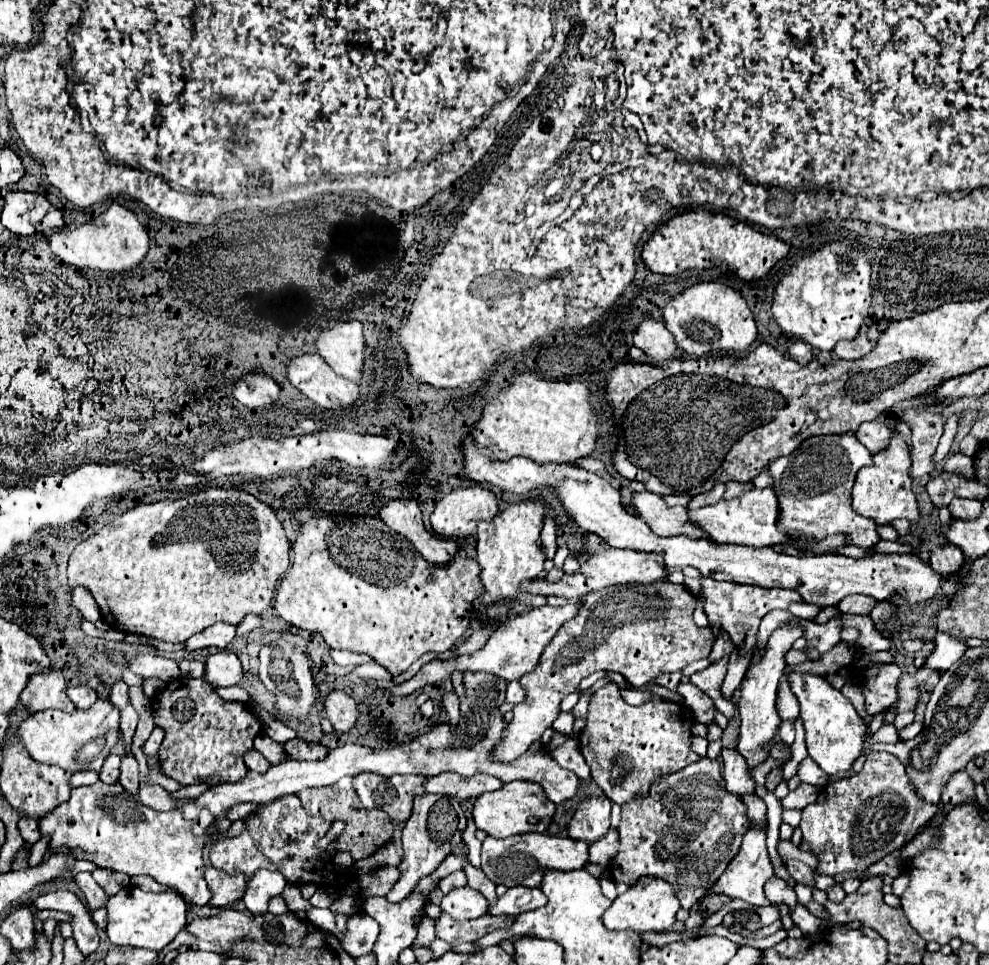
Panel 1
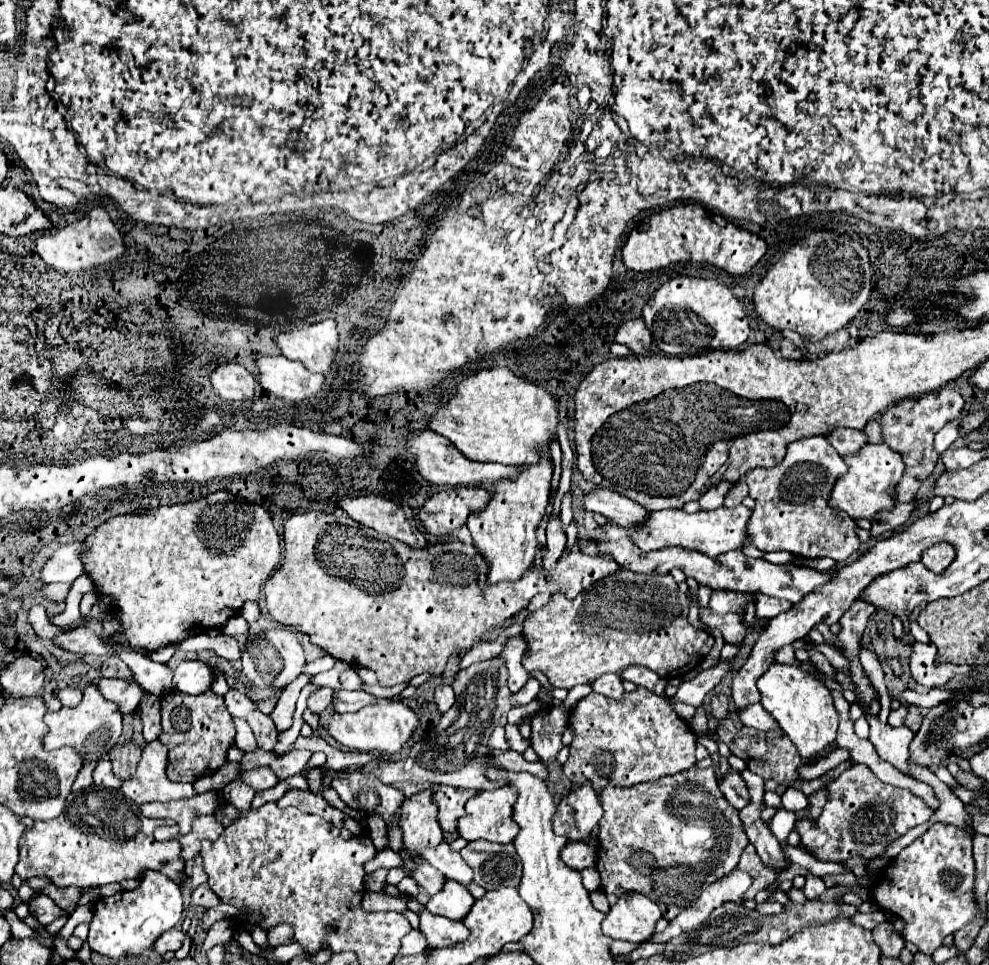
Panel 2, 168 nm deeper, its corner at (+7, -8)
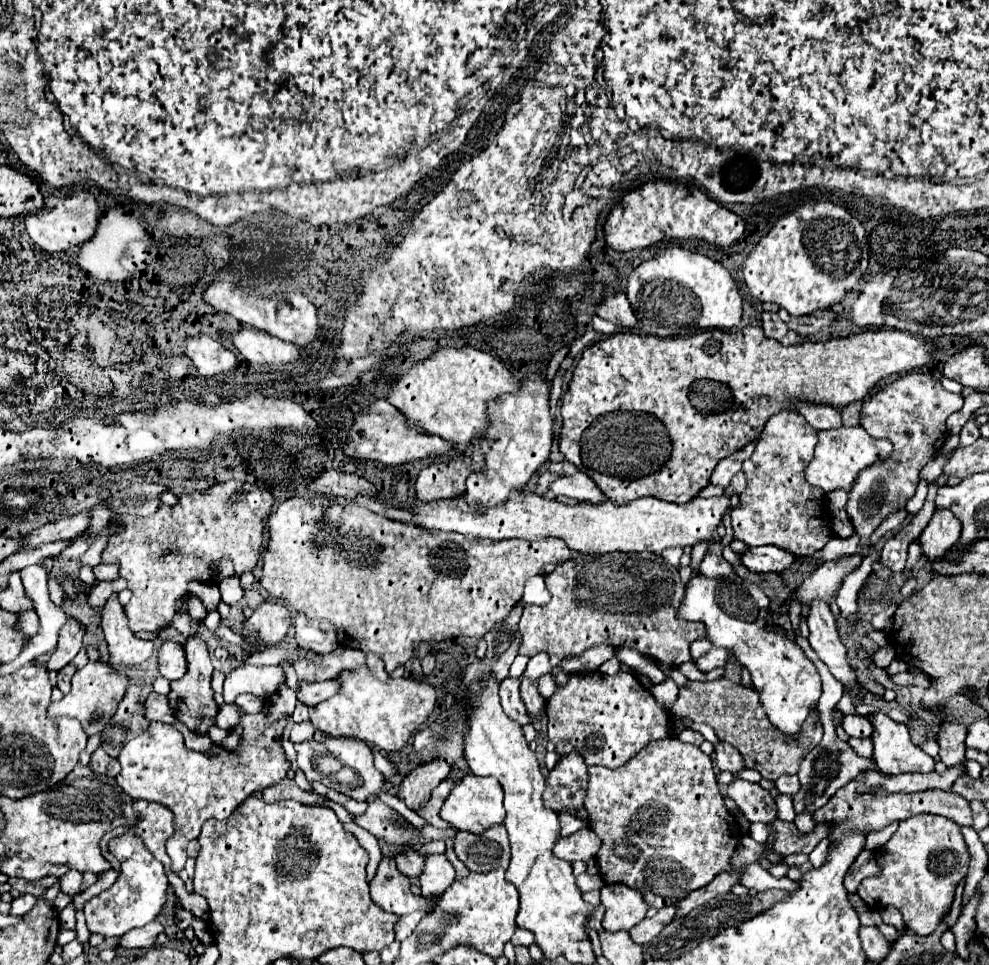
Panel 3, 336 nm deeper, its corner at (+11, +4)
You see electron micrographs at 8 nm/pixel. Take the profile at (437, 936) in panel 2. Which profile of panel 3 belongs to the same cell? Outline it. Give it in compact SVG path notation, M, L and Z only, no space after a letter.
M383 858L379 862L377 874L369 882L371 900L385 912L393 912L397 916L421 910L429 914L433 906L425 896L415 896L409 890L409 878L401 874L395 866L393 858Z

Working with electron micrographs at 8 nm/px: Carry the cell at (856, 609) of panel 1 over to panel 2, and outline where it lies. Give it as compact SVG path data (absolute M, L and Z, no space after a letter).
M855 600L855 604L839 620L841 632L837 634L839 646L835 646L835 650L853 664L855 678L859 678L859 692L875 692L875 688L871 686L871 682L859 662L859 642L869 624L869 616L873 612L875 612L875 608L871 604L865 604L863 600Z

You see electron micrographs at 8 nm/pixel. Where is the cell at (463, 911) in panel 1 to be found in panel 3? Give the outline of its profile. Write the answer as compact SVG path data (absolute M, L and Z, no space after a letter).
M427 854L419 880L423 896L441 896L455 882L455 868L445 854Z

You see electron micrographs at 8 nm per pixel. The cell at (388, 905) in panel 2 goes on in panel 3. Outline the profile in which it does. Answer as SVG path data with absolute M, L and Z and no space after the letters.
M354 822L345 823L343 826L345 830L351 832L357 838L361 846L369 854L369 862L366 866L367 883L369 884L373 876L375 876L380 860L383 858L379 842L375 836L357 826Z

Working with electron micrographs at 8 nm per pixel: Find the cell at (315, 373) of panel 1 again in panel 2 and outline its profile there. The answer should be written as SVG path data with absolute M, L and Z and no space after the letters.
M263 356L257 368L261 386L291 404L301 404L325 390L325 376L311 374L301 362L285 356Z

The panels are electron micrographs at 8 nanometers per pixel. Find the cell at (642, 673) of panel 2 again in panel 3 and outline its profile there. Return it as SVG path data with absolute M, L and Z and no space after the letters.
M593 646L587 648L583 654L571 656L569 660L565 660L565 664L559 664L559 668L565 674L573 674L573 672L581 672L581 670L597 670L607 658L613 656L613 648L609 646Z

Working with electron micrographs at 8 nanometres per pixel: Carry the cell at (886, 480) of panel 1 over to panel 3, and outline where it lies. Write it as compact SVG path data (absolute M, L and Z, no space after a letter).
M853 426L853 428L835 428L835 430L825 430L825 432L817 432L817 446L815 446L815 456L809 464L809 468L805 468L805 478L811 486L819 486L823 492L831 492L837 488L849 490L857 478L857 474L887 458L893 452L893 444L889 440L877 440L873 436L869 436L861 426Z

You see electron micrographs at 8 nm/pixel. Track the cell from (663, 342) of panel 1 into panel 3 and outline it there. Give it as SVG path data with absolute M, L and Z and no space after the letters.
M623 292L603 298L599 308L597 308L597 316L617 324L623 330L631 330L637 324L637 318L635 318L635 314L633 314L633 310L629 306L629 300L627 300L627 296Z

